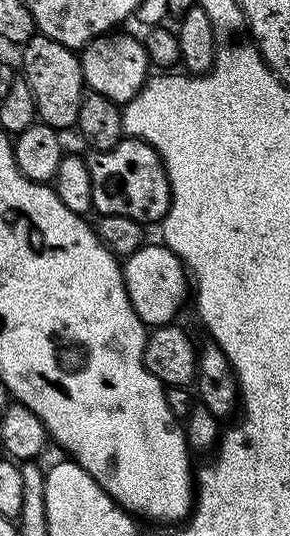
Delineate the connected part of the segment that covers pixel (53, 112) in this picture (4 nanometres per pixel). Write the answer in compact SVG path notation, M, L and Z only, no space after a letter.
M36 34L27 44L21 45L20 52L20 72L32 90L37 119L59 130L73 129L78 123L80 102L87 91L79 53L68 46L60 46L60 42L52 42L52 38L41 34Z

